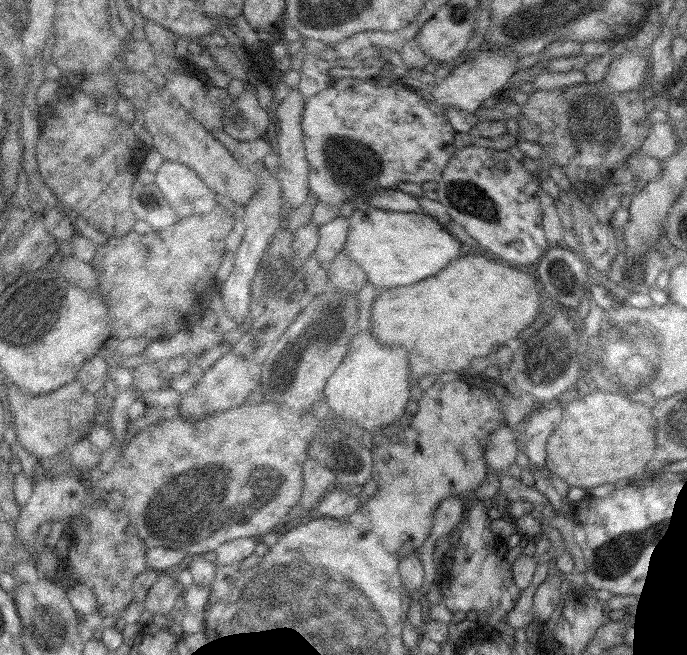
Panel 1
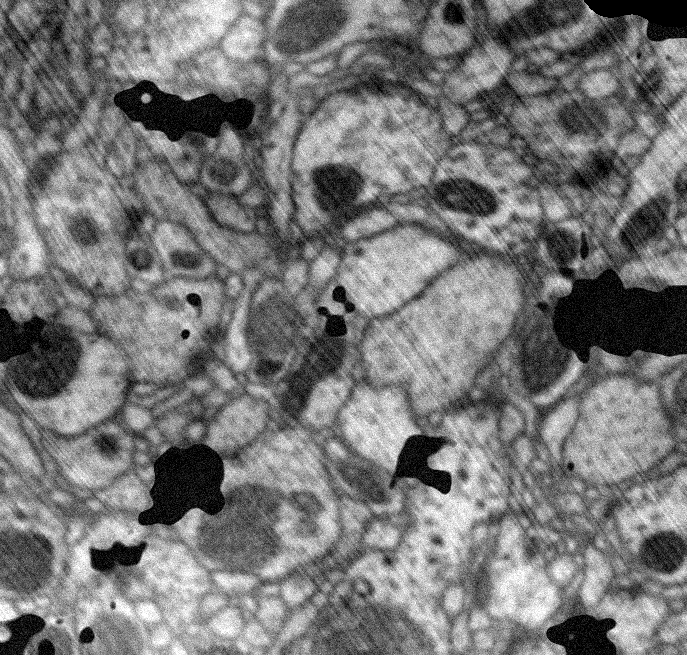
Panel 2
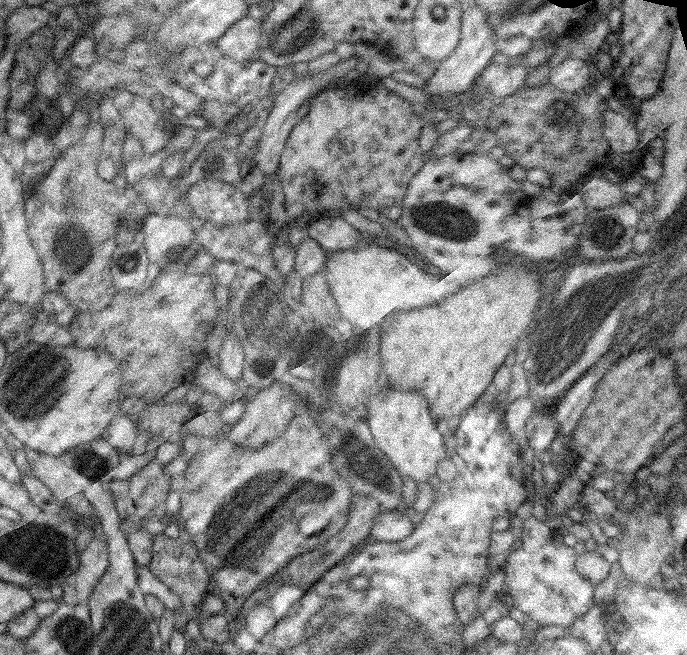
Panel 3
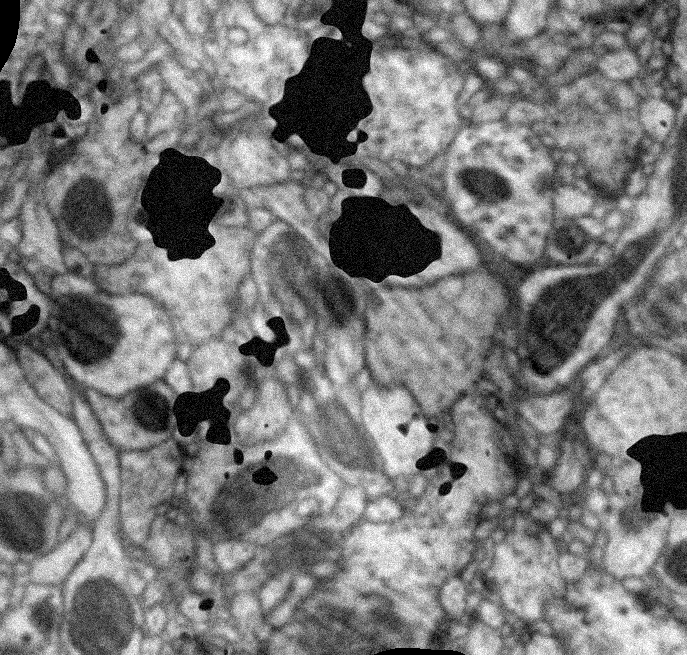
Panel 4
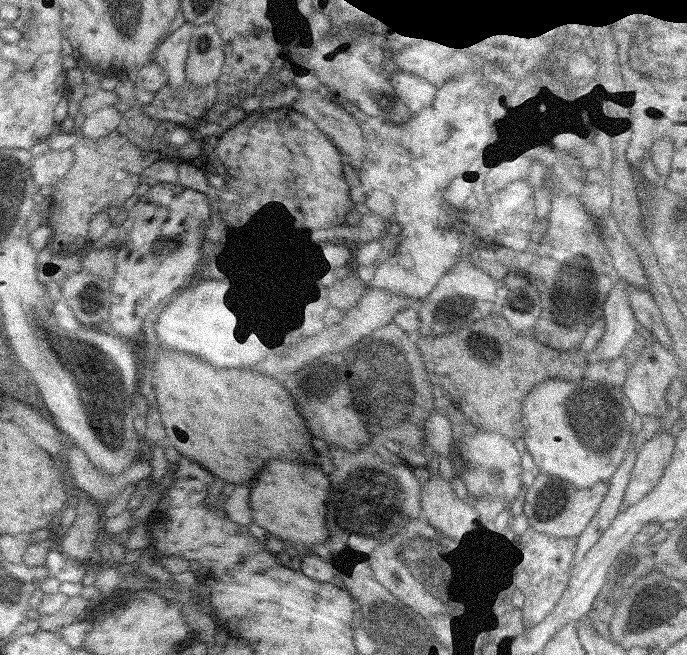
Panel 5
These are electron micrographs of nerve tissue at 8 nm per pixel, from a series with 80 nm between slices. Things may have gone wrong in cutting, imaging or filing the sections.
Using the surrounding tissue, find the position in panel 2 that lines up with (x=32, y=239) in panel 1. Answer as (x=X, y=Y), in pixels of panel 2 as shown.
(x=34, y=302)

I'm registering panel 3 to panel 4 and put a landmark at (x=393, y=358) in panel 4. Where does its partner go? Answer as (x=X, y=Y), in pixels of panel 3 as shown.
(x=405, y=371)

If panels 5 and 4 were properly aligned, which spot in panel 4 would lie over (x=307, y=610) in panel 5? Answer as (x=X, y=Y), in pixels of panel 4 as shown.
(x=395, y=550)

